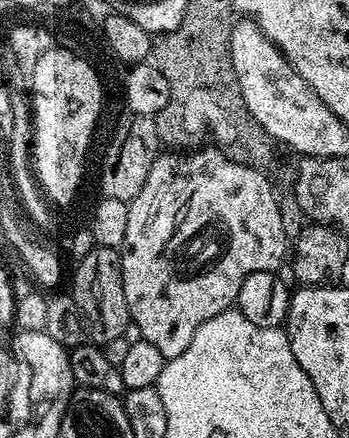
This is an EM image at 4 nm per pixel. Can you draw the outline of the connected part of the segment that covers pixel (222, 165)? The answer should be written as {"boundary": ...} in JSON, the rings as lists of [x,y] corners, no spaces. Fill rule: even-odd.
{"boundary":[[[204,149],[189,150],[187,152],[189,155],[185,159],[180,156],[183,155],[180,153],[157,154],[142,189],[127,204],[128,216],[124,219],[124,237],[122,233],[122,238],[118,243],[120,281],[124,301],[128,306],[131,326],[133,328],[136,326],[140,330],[137,331],[139,338],[150,341],[150,345],[155,345],[158,348],[158,353],[162,353],[162,357],[166,361],[181,355],[190,345],[190,341],[194,341],[194,333],[198,333],[198,329],[203,323],[210,321],[210,317],[229,310],[235,304],[238,289],[242,289],[242,281],[246,277],[250,277],[250,273],[258,273],[259,271],[279,272],[283,263],[285,266],[286,256],[290,251],[288,234],[282,229],[280,199],[278,195],[272,192],[272,187],[268,184],[267,177],[264,176],[265,172],[254,167],[248,167],[246,164],[236,164],[216,149],[200,150]]]}

